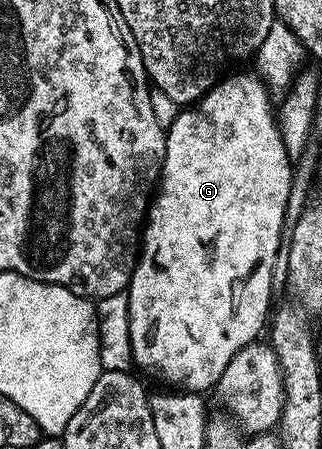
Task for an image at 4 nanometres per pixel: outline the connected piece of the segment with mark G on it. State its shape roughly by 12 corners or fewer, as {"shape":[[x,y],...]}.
{"shape":[[260,75],[167,125],[134,365],[208,393],[262,335],[293,164]]}

